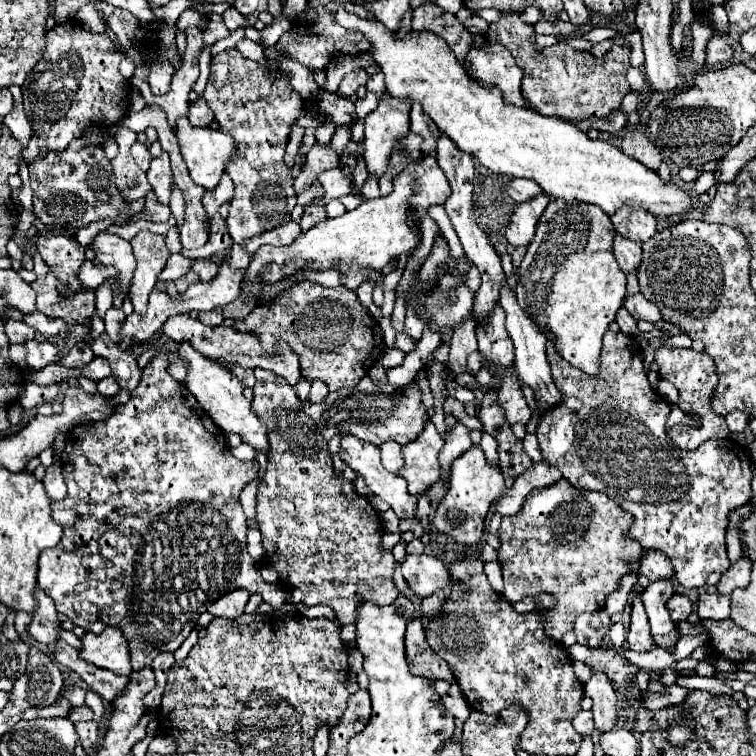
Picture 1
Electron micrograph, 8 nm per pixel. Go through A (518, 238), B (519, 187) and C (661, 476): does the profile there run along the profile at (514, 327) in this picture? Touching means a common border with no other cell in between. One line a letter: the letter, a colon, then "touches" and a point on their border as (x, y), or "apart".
A: apart
B: apart
C: touches (551, 378)

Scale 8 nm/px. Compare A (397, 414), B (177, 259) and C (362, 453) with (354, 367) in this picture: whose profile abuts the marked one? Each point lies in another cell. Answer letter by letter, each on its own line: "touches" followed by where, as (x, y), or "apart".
A: touches (349, 387)
B: apart
C: apart

